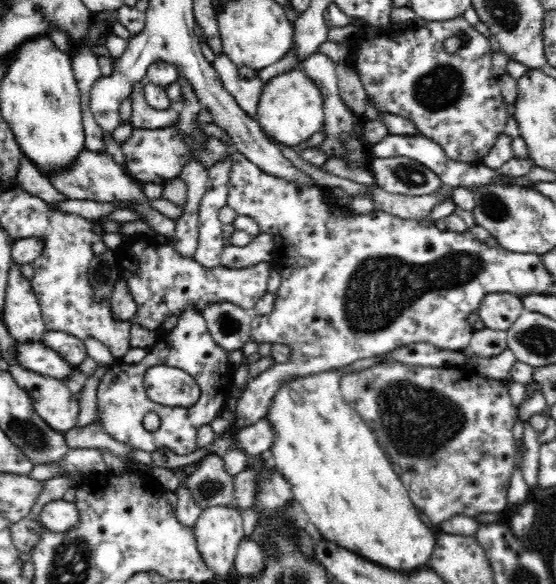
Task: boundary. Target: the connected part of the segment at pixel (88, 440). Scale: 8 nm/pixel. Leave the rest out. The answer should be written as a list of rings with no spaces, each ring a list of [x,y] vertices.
[[[96,404],[96,420],[86,426],[76,426],[66,432],[66,443],[70,448],[96,448],[111,450],[119,457],[129,455],[133,449],[130,445],[113,440],[102,426],[99,406]]]

